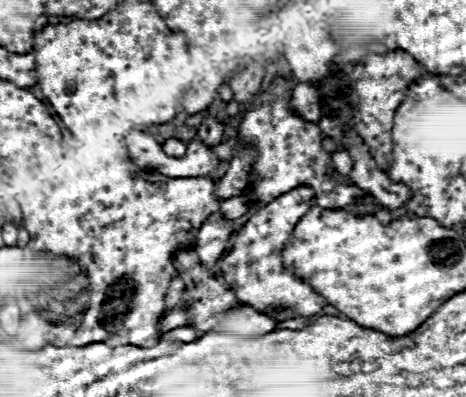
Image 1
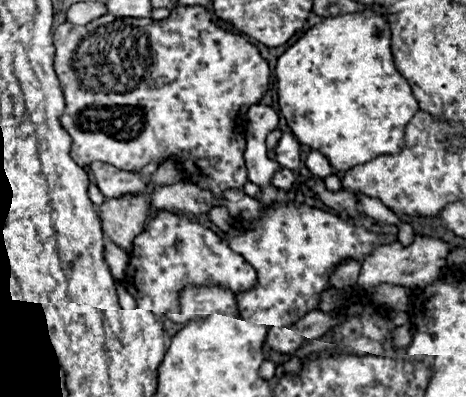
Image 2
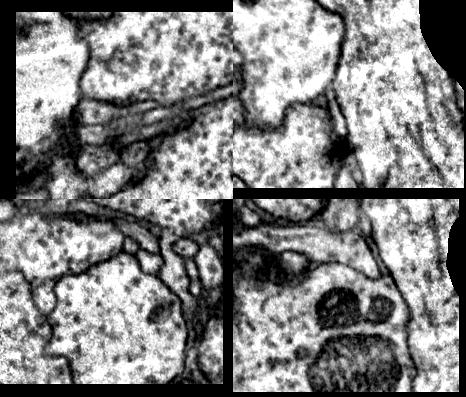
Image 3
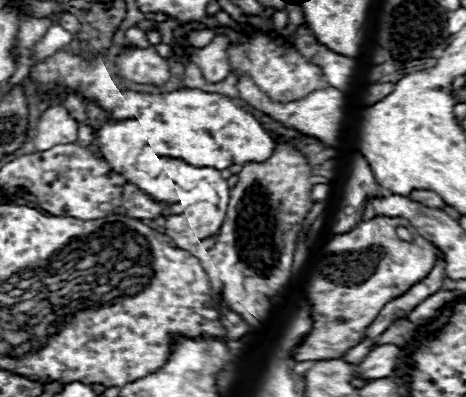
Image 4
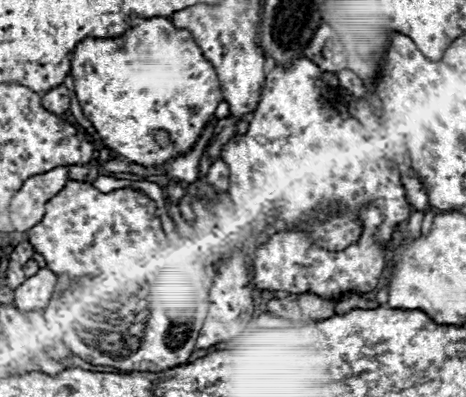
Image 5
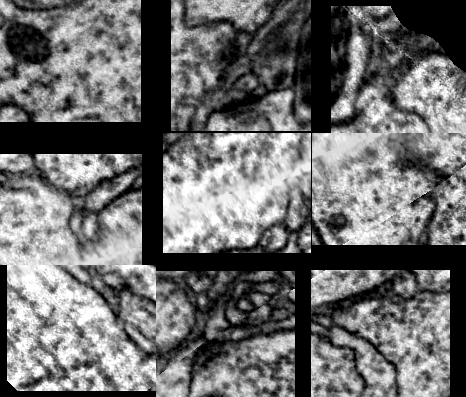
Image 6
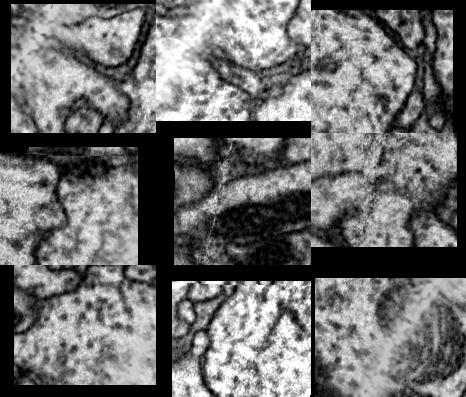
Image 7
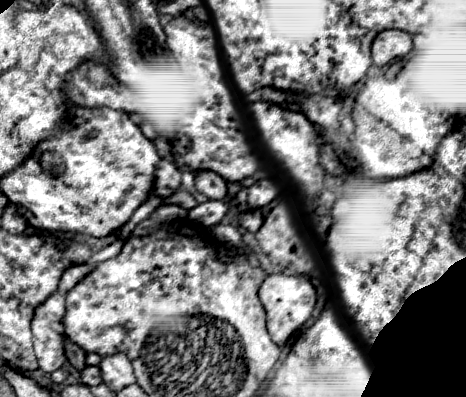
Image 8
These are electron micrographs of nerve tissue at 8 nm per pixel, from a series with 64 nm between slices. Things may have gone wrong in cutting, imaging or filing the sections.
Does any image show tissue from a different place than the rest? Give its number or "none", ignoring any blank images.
4

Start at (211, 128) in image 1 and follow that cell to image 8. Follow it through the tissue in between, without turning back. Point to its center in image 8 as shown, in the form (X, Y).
(211, 184)

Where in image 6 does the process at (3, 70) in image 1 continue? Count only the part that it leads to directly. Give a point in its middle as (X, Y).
(404, 283)

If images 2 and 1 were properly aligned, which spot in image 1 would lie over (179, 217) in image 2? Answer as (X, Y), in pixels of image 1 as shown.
(227, 252)

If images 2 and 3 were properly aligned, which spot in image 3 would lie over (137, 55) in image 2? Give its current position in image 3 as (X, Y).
(329, 377)

